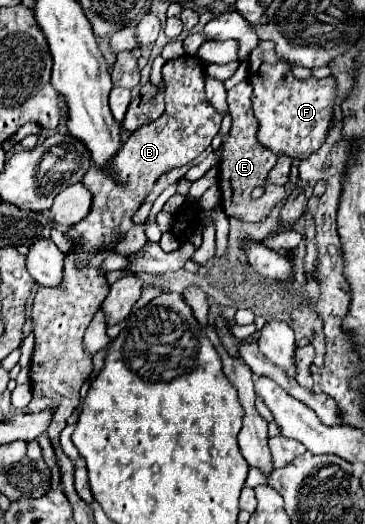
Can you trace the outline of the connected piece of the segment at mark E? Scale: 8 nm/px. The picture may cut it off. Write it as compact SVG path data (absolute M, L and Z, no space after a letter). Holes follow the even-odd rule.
M242 80L234 88L228 90L228 108L230 108L230 116L232 116L232 128L226 138L226 146L230 150L222 150L222 156L218 162L218 178L220 178L218 188L222 194L222 208L228 218L238 218L242 222L262 222L270 214L270 210L282 198L286 198L286 190L284 190L284 186L266 182L268 172L276 166L278 158L270 150L266 150L262 144L258 144L258 140L256 140L258 122L252 114L250 94L252 94L252 88L250 88L248 80ZM258 186L264 188L264 194L262 194L262 198L252 200L250 194Z

